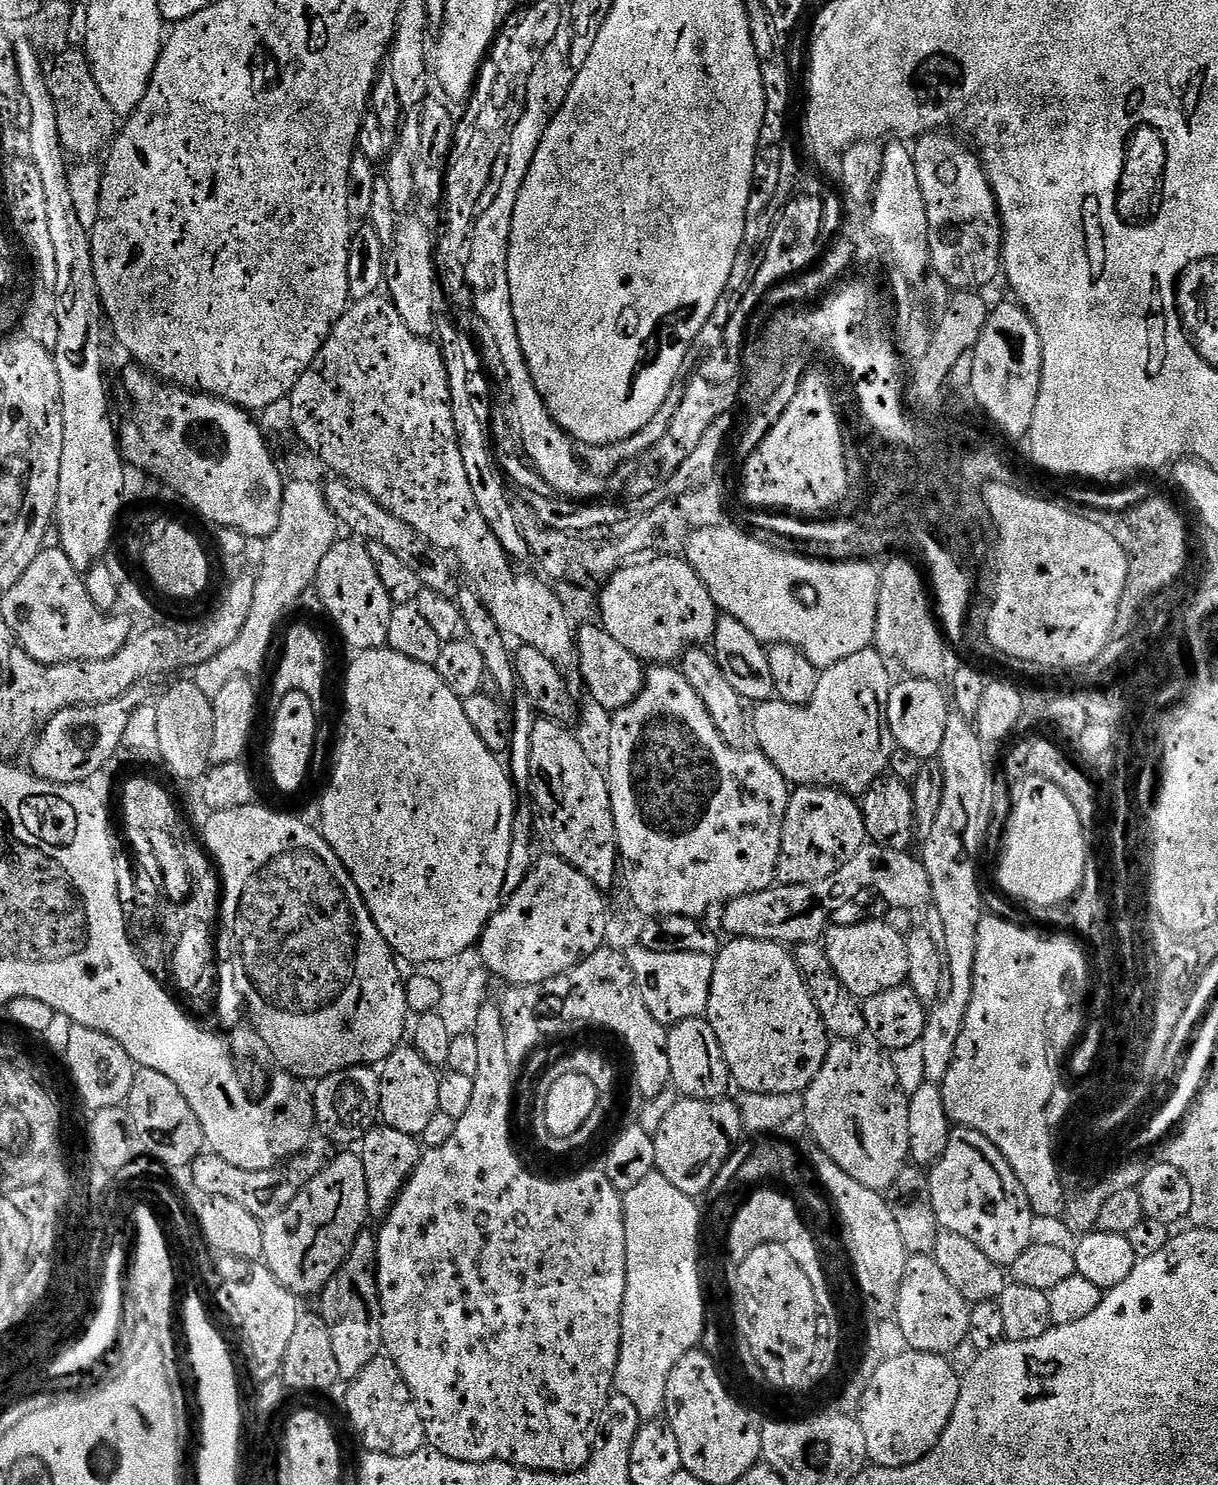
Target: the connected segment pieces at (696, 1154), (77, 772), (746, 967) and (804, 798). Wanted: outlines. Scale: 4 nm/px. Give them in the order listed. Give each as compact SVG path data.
M677 1099L673 1109L666 1114L652 1137L655 1171L664 1175L687 1196L703 1197L711 1188L714 1178L718 1178L724 1163L731 1158L732 1149L736 1147L744 1131L743 1118L735 1099Z
M134 687L126 695L105 704L81 704L78 708L64 708L50 717L39 729L38 739L31 745L32 775L51 784L82 784L91 781L91 776L102 771L104 764L111 762L112 755L121 751L126 722L132 711L142 703L140 691L139 687Z
M732 938L721 947L714 959L714 974L710 982L710 998L706 1019L718 1034L722 1054L728 1063L731 1079L739 1091L766 1095L803 1093L812 1079L822 1070L828 1053L830 1037L824 1019L818 1014L804 976L793 953L775 940L746 940Z
M797 787L791 793L782 826L782 850L776 867L781 885L803 886L833 875L869 843L861 805L843 792Z

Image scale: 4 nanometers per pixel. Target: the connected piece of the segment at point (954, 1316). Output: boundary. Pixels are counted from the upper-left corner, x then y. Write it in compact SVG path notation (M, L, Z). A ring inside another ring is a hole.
M909 1255L896 1303L895 1323L902 1330L903 1343L911 1351L944 1356L969 1339L970 1304L962 1294L958 1294L958 1290L954 1290L950 1278L942 1274L942 1266L938 1266L935 1258Z

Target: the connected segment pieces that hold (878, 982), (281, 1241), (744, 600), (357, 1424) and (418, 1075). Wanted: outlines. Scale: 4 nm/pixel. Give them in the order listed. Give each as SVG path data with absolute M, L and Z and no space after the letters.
M844 924L826 939L826 951L836 977L858 998L899 988L908 979L908 942L888 924Z
M337 1155L332 1163L300 1191L298 1198L282 1214L263 1221L263 1263L297 1298L311 1292L323 1293L336 1271L344 1265L348 1252L369 1219L366 1194L366 1170L362 1170L359 1155Z
M709 526L707 528L696 529L691 538L688 539L686 559L688 565L698 574L698 578L702 578L706 590L710 590L717 609L723 615L738 618L738 622L742 622L742 626L746 626L746 630L750 630L750 634L754 634L754 638L758 638L766 646L774 644L790 646L793 648L793 651L806 654L806 658L810 658L810 662L814 662L814 666L818 666L822 670L838 666L858 654L869 651L876 644L876 635L878 634L878 606L880 605L880 570L882 567L879 559L877 561L871 560L874 558L868 554L860 557L838 558L831 551L817 550L812 546L801 546L796 542L785 543L783 552L782 549L771 548L770 545L763 544L762 541L755 540L754 537L747 536L746 533L739 532L736 528L720 527Z
M381 1354L373 1358L370 1366L366 1366L366 1370L362 1370L362 1374L358 1374L355 1380L347 1385L347 1388L344 1408L348 1411L348 1420L352 1423L353 1430L360 1435L361 1442L365 1444L363 1447L367 1451L391 1456L409 1456L425 1447L424 1427L422 1418L418 1414L418 1406L410 1394L408 1383L402 1378L398 1366L388 1355Z
M401 1046L383 1061L379 1077L379 1119L389 1128L402 1130L402 1134L410 1134L417 1138L423 1137L430 1120L440 1111L438 1106L440 1076L437 1069L429 1065L414 1047Z

